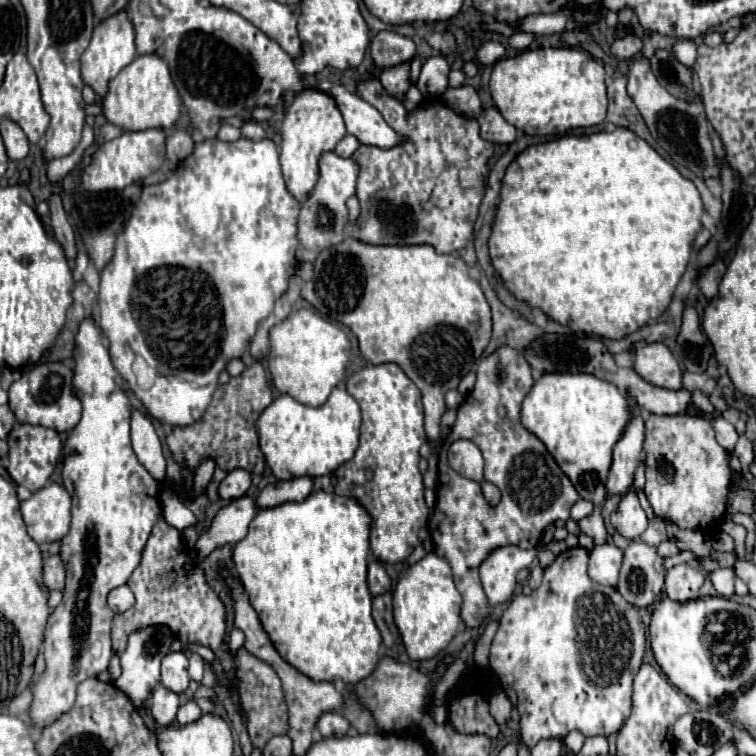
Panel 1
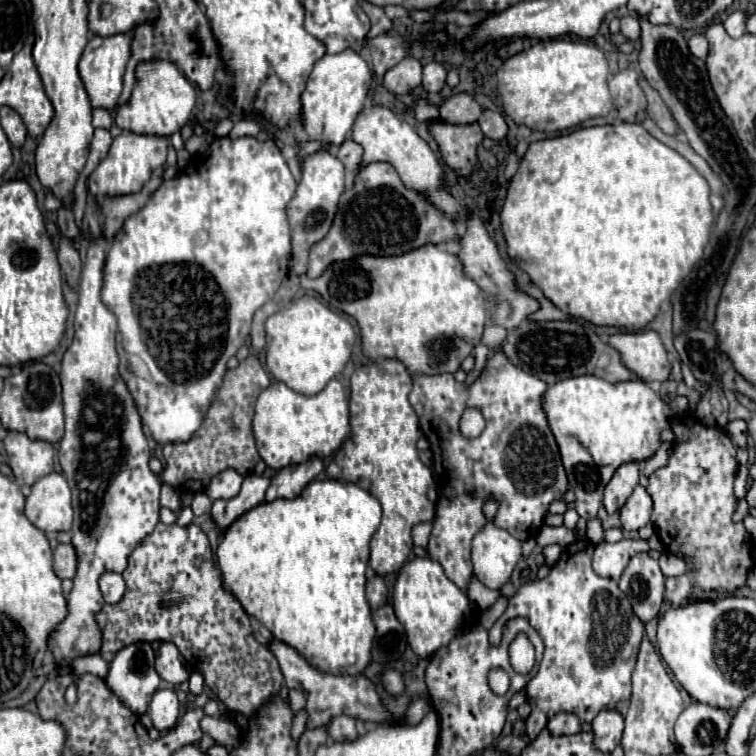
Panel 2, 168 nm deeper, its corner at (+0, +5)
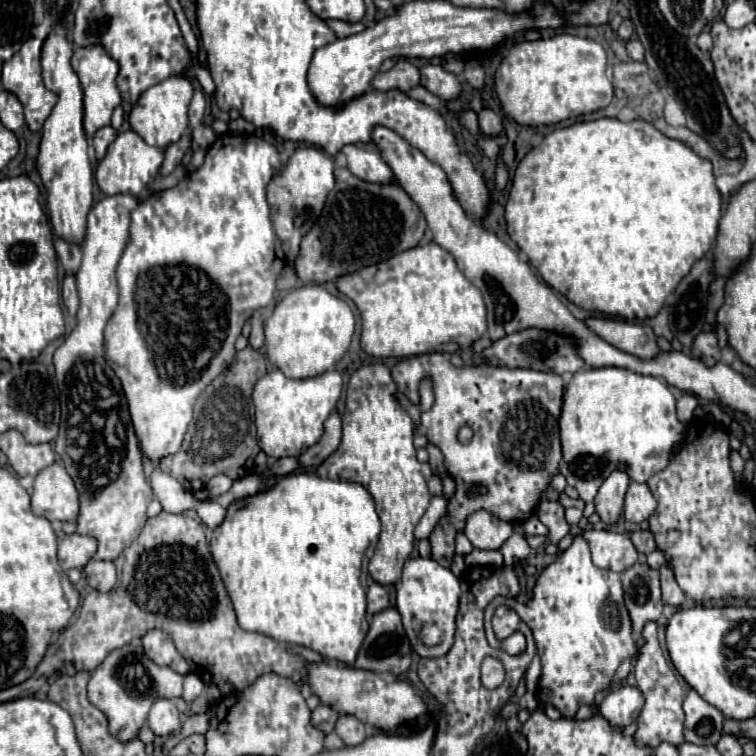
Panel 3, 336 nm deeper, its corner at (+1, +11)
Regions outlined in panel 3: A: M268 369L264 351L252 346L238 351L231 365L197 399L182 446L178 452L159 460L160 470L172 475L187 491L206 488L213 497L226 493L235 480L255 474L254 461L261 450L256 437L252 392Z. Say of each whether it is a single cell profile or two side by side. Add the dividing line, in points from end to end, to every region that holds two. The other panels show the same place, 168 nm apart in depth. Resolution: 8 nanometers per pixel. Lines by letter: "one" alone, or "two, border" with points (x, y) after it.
A: two, border (234, 480), (224, 472), (219, 472), (205, 487)

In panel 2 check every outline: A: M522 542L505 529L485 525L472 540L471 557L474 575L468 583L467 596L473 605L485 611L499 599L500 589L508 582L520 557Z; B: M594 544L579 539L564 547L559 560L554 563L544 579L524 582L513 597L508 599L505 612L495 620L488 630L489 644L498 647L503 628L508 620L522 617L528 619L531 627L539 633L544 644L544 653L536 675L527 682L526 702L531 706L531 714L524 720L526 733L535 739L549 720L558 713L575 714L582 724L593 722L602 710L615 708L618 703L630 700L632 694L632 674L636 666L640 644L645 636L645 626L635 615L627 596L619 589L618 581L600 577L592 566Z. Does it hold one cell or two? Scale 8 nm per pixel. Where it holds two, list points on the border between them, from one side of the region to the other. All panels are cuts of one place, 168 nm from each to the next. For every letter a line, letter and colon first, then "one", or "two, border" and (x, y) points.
A: two, border (474, 573), (488, 588), (498, 590)
B: one

